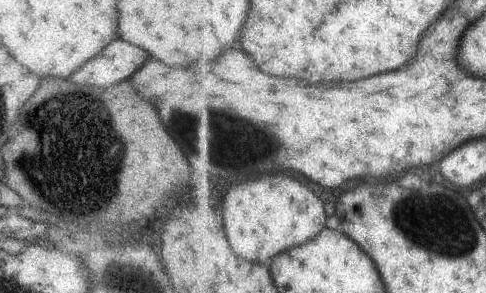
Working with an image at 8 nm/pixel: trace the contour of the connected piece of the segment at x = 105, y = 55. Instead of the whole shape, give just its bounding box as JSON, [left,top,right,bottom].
[66,36,148,88]

